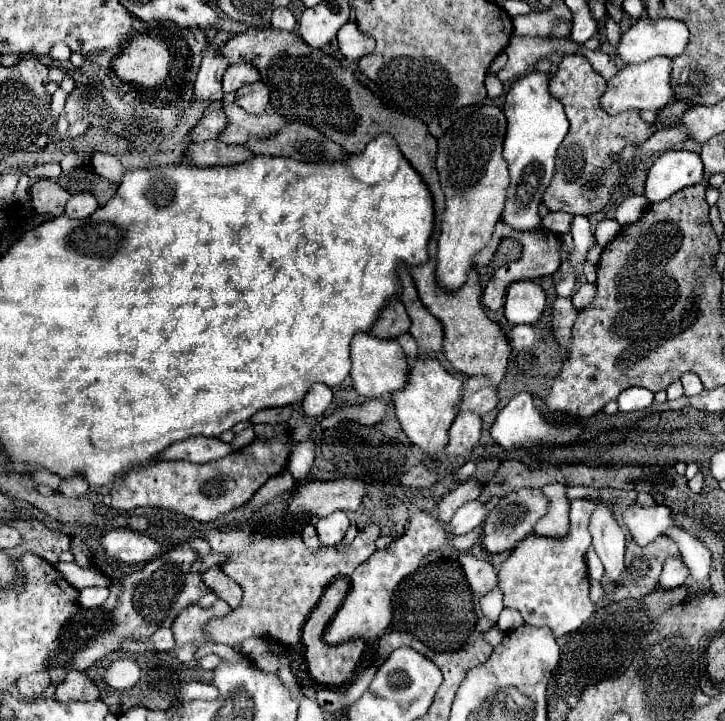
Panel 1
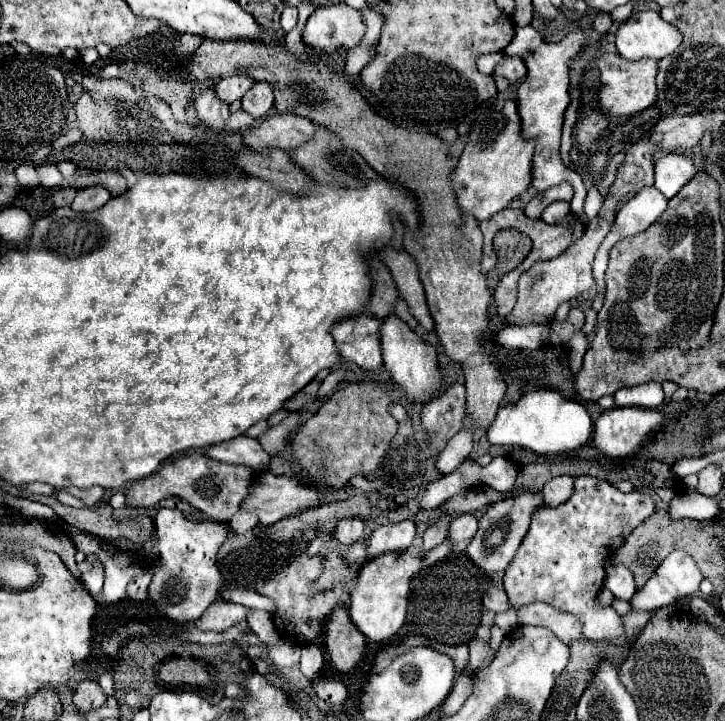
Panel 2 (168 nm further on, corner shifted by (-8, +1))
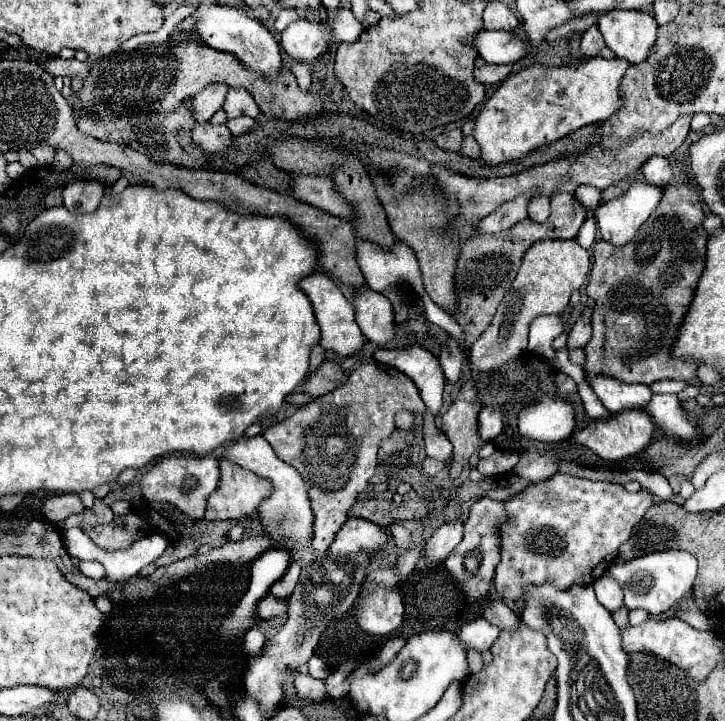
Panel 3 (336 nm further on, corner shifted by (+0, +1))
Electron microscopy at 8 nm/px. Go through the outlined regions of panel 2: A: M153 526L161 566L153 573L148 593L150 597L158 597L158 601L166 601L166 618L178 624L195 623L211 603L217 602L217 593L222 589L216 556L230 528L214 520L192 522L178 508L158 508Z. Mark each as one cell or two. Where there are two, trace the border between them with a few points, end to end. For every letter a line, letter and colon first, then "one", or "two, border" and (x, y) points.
A: one

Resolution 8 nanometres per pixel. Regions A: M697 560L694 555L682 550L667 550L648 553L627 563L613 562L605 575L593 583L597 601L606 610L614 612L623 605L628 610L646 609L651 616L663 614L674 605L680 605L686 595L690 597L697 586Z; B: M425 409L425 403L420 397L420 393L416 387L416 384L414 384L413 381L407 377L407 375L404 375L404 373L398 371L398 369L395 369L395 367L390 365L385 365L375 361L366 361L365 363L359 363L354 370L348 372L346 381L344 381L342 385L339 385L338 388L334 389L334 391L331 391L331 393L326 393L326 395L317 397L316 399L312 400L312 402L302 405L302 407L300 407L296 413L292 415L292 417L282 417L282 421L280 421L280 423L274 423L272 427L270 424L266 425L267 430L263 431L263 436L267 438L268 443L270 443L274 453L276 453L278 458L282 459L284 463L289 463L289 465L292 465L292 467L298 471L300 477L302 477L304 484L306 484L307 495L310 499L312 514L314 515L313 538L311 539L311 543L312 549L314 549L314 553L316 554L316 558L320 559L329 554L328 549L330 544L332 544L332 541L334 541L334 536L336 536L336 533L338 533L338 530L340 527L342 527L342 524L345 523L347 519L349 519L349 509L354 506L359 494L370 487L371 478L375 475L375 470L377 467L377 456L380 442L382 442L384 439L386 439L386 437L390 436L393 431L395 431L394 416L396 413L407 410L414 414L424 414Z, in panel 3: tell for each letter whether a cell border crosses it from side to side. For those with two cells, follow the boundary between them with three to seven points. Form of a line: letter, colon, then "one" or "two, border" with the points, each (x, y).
A: two, border (605, 573), (611, 576), (621, 587), (624, 595), (622, 602), (624, 604)
B: one

